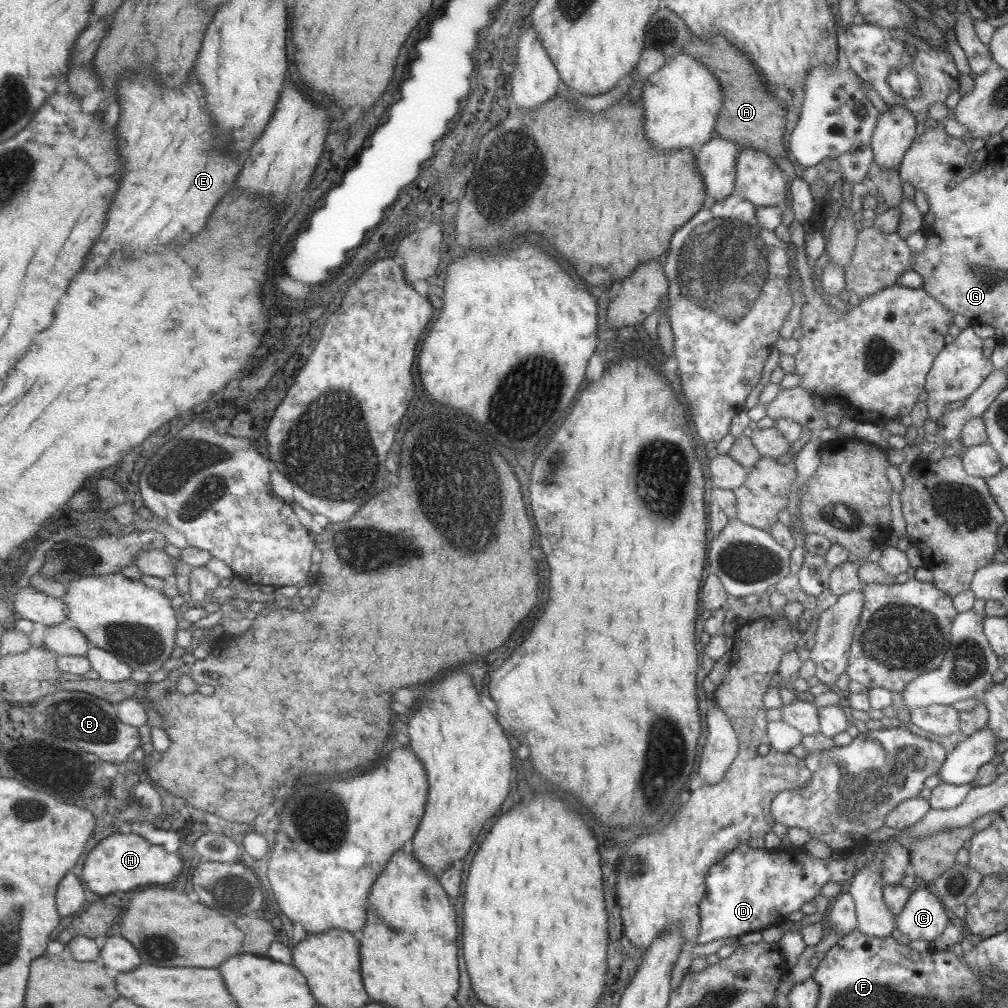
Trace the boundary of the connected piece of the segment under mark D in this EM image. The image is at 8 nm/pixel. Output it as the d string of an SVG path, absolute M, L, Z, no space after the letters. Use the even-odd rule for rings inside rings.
M740 844L719 862L710 866L705 875L706 891L698 904L699 927L696 945L723 940L729 936L739 938L746 933L760 932L765 928L783 925L788 920L789 914L799 911L802 904L814 901L826 882L849 880L858 868L859 864L853 865L845 861L845 855L840 860L832 860L831 857L817 859L811 857L803 847L793 845L785 849L765 849Z

